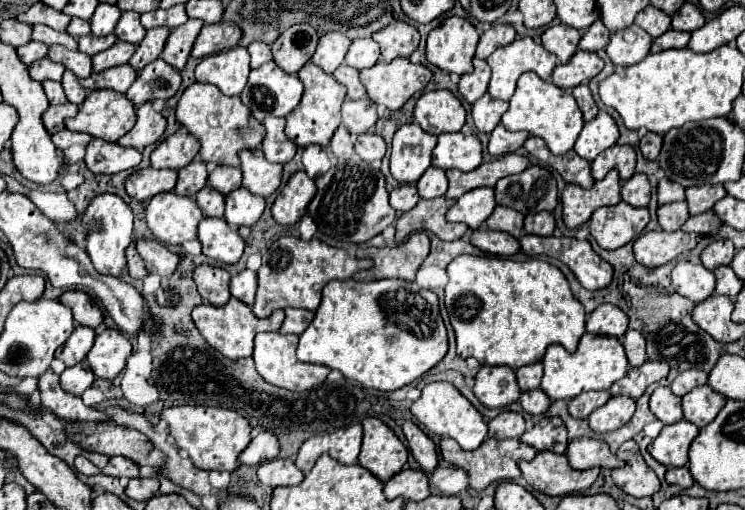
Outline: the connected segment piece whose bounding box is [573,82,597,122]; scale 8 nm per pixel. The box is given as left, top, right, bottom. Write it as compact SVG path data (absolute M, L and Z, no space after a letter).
M585 82L579 84L577 88L573 88L573 96L575 96L575 100L577 100L577 104L579 104L581 112L583 112L585 122L593 120L593 118L597 116L597 104L595 104L595 100L593 100L593 96L591 96L589 86L587 86Z

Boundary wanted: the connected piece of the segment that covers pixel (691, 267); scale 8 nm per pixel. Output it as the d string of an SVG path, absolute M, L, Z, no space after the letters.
M689 260L677 262L671 272L671 278L675 292L693 300L695 304L709 298L715 292L713 272L707 270L703 264L693 264Z

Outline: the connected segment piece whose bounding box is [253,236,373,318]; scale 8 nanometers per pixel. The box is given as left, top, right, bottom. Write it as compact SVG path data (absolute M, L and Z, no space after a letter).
M295 236L277 238L263 254L263 266L257 270L259 290L253 304L257 318L271 316L277 308L307 308L317 310L321 304L321 290L329 280L349 280L355 272L371 268L373 262L349 256L343 248L333 248L317 238L305 242Z

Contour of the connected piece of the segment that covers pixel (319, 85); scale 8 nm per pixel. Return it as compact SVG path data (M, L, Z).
M307 62L297 76L301 78L305 92L301 102L297 104L297 110L293 110L293 114L285 116L287 118L287 126L285 126L285 134L291 142L295 142L297 146L309 146L309 144L319 144L319 146L327 146L331 142L333 132L337 130L337 126L341 124L341 104L345 100L345 86L335 82L335 78L331 74L325 74L321 68L317 68L315 64Z

